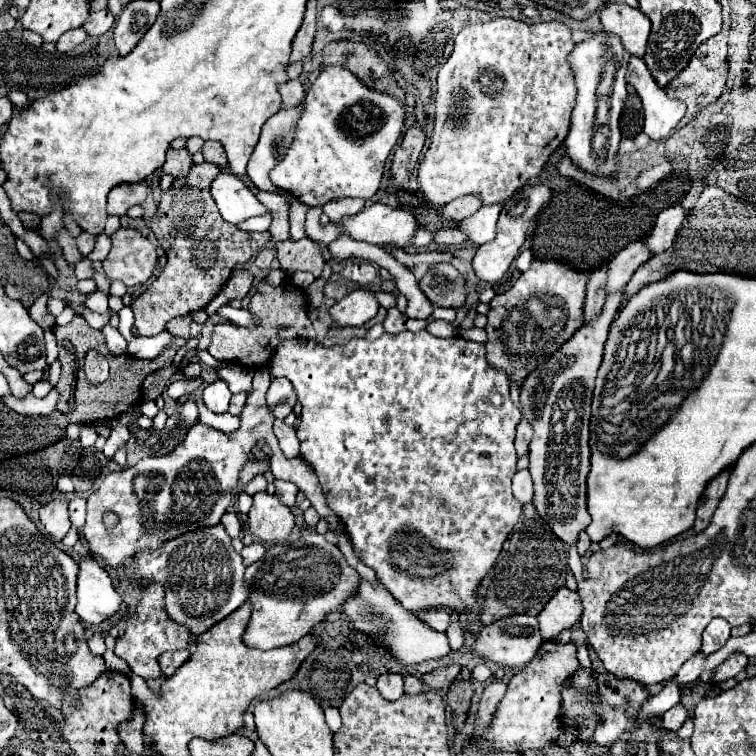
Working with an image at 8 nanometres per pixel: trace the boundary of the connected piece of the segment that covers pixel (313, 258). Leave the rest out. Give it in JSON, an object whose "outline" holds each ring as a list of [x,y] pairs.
{"outline":[[[302,238],[298,242],[282,240],[282,242],[276,242],[275,249],[284,271],[312,272],[316,278],[322,276],[324,258],[320,254],[320,248],[314,246],[310,238]]]}

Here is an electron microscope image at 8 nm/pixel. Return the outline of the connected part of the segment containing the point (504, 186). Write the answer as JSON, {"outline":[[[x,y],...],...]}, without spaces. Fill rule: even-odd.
{"outline":[[[496,18],[492,22],[484,24],[472,24],[464,28],[456,40],[454,40],[454,52],[448,58],[448,62],[442,66],[438,74],[438,92],[436,92],[436,120],[434,120],[434,134],[432,134],[432,144],[424,158],[420,160],[420,170],[418,170],[418,184],[420,190],[424,192],[424,200],[432,208],[440,208],[448,204],[450,200],[456,200],[458,196],[464,194],[478,194],[484,204],[494,204],[500,200],[508,200],[516,190],[520,190],[532,176],[536,176],[542,166],[546,164],[548,156],[564,142],[570,126],[570,114],[574,110],[574,100],[576,100],[576,84],[574,84],[574,74],[572,68],[568,66],[568,54],[572,52],[574,42],[572,42],[572,32],[568,26],[560,22],[542,22],[542,24],[526,24],[522,20],[514,18]]]}

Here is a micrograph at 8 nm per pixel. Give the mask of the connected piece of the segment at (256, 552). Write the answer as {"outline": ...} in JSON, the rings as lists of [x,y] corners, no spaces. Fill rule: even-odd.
{"outline":[[[254,542],[254,544],[250,544],[250,546],[244,546],[242,552],[240,552],[240,556],[242,556],[242,560],[244,560],[244,566],[250,566],[250,564],[254,564],[256,560],[260,560],[260,558],[264,556],[264,552],[266,552],[266,548],[264,548],[260,542]]]}

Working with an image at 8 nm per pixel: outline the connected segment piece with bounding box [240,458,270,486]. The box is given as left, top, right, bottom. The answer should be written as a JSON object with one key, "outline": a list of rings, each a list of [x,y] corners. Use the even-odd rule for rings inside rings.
{"outline":[[[270,458],[248,462],[240,474],[240,486],[244,486],[244,482],[250,482],[250,478],[254,478],[256,474],[264,474],[266,470],[270,470]]]}

